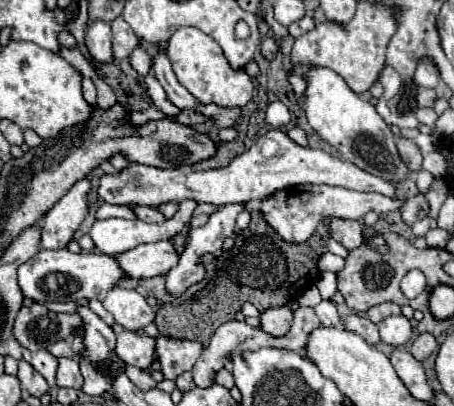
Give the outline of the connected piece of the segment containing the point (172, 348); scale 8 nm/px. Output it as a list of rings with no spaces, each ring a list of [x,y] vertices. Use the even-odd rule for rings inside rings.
[[[148,324],[144,328],[144,332],[156,340],[156,350],[160,356],[160,368],[162,368],[164,376],[170,380],[174,380],[176,376],[180,376],[186,370],[192,370],[194,362],[198,360],[198,356],[204,350],[202,342],[176,340],[176,338],[168,338],[168,336],[158,334],[154,324]]]

